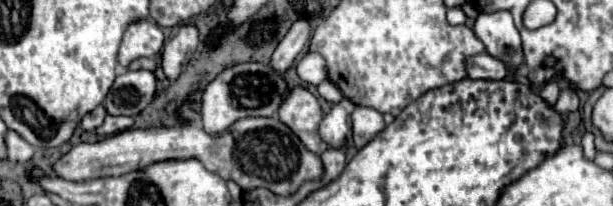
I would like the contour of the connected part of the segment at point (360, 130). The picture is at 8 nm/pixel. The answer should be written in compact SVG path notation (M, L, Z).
M357 106L353 116L353 142L355 146L361 150L367 142L371 142L383 128L385 128L385 122L383 122L383 116L373 110L373 108L363 108L363 106Z

